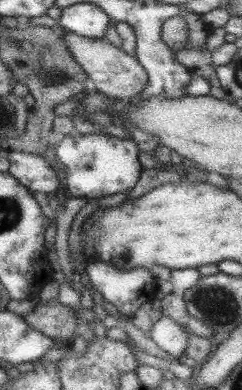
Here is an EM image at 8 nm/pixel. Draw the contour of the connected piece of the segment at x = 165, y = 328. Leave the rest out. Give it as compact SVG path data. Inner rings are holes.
M162 316L156 321L156 325L152 325L149 337L155 342L155 346L159 346L164 352L180 357L188 347L190 332L174 319Z

